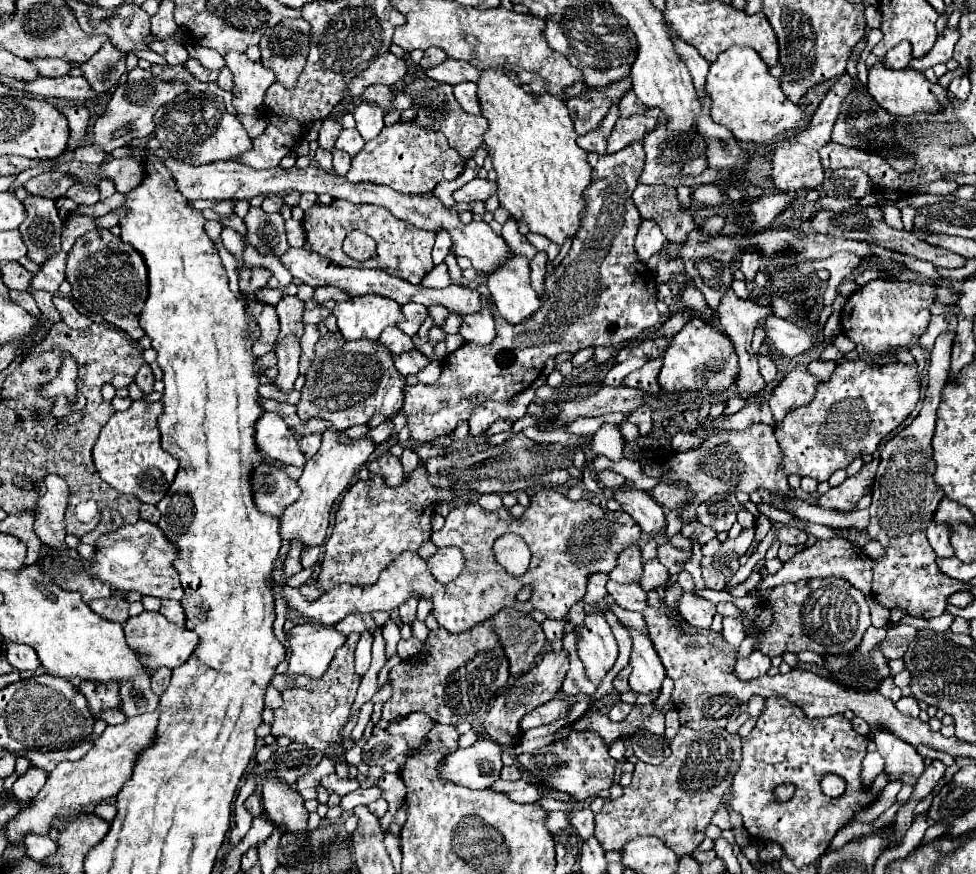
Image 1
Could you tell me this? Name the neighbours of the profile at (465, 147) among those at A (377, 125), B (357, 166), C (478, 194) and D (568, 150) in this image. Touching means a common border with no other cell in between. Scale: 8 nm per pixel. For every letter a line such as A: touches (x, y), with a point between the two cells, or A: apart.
A: apart
B: touches (443, 134)
C: apart
D: touches (485, 129)

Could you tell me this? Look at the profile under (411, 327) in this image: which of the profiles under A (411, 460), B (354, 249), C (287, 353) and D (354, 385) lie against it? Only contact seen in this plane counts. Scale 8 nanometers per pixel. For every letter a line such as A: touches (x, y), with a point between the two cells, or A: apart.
A: apart
B: apart
C: apart
D: apart

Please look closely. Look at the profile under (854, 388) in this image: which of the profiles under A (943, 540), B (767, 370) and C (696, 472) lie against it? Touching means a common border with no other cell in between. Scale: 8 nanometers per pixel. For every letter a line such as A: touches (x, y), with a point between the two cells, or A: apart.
A: apart
B: apart
C: touches (780, 451)

